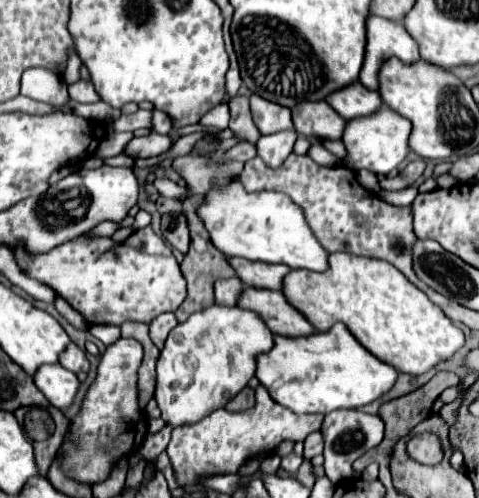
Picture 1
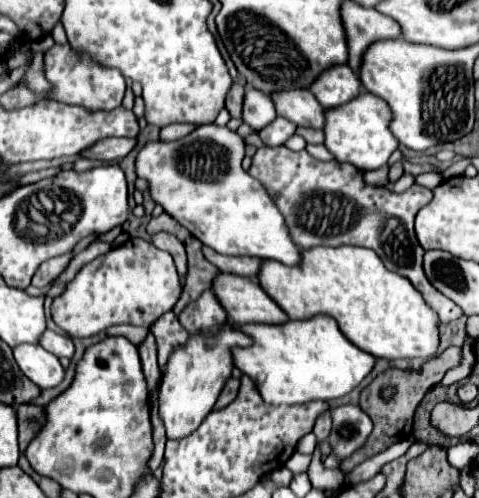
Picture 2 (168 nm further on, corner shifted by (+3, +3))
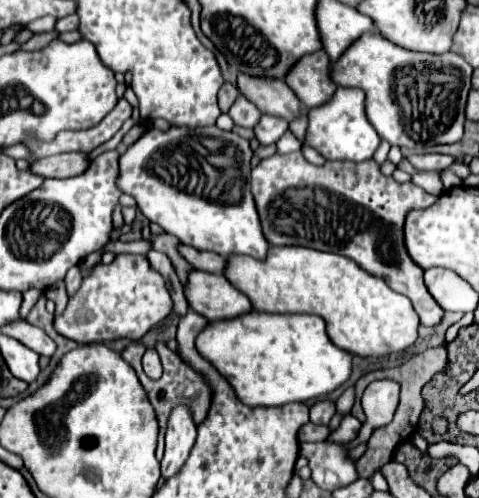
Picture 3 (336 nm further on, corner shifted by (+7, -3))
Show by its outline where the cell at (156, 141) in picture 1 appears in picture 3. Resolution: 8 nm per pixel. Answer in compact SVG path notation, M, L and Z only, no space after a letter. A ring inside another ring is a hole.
M66 152L52 158L44 158L44 162L34 162L30 170L36 174L44 174L44 178L68 178L84 174L90 162L92 160L86 152Z

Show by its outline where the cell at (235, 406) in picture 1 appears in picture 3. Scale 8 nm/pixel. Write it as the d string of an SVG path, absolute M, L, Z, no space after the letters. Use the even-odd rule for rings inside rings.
M158 340L156 342L156 352L160 354L162 358L162 366L164 366L164 374L162 378L158 380L150 380L142 370L136 370L146 394L148 394L148 400L156 412L156 420L158 420L158 426L160 426L160 434L158 434L158 448L156 448L155 455L158 460L163 458L164 454L164 428L166 428L166 418L168 418L168 410L180 402L188 402L192 406L192 412L194 412L194 418L196 422L204 422L206 416L208 416L208 410L210 410L210 404L212 404L212 388L206 384L206 380L194 372L192 366L188 366L176 352L172 352L166 342Z

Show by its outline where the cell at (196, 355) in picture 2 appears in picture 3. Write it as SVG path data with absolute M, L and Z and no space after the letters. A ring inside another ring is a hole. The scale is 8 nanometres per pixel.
M174 406L166 426L166 450L162 458L162 476L170 478L186 462L196 440L196 422L190 406Z

